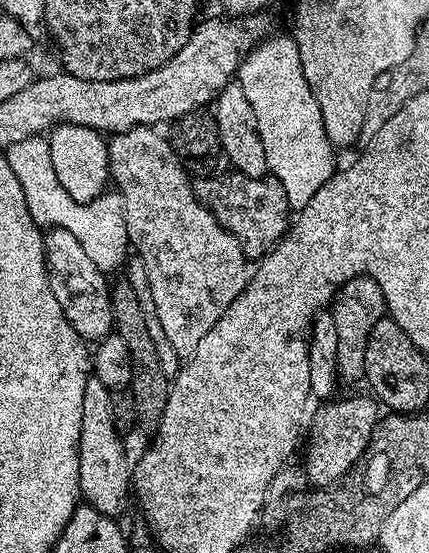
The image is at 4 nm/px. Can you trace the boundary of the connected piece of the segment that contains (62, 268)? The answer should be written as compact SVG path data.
M51 228L44 233L45 238L45 268L49 272L51 294L63 306L63 314L67 322L86 342L96 342L114 331L113 301L111 299L111 284L106 273L100 272L87 258L83 246L79 246L71 234L62 228Z

